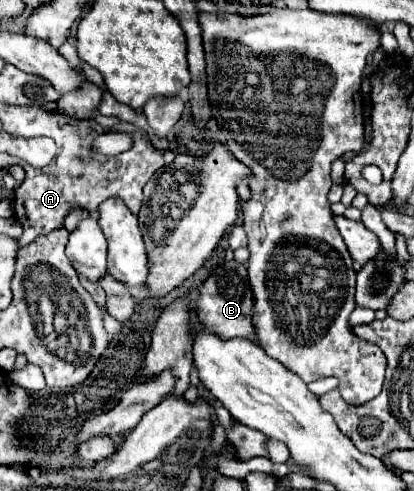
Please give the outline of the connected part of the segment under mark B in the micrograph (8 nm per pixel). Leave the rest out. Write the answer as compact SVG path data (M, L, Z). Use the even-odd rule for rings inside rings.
M225 261L213 273L209 279L201 285L201 297L197 299L197 315L201 323L217 333L221 339L231 337L255 337L255 325L253 325L253 291L247 275L247 267L237 261Z

